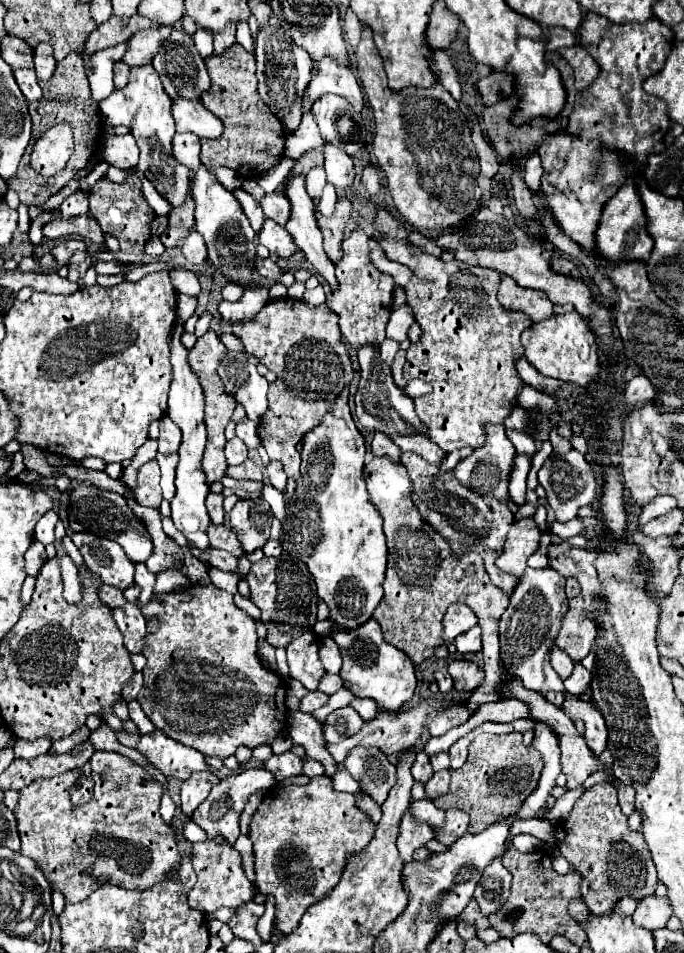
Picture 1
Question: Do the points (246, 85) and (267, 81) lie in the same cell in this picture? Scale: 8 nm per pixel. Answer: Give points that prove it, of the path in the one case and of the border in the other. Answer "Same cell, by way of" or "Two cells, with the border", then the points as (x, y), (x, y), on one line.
Two cells, with the border (253, 53), (256, 63), (257, 91), (264, 104), (271, 108), (276, 118), (283, 124), (283, 129), (285, 129), (287, 134)

